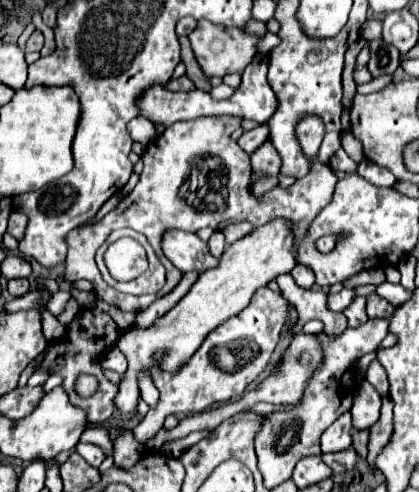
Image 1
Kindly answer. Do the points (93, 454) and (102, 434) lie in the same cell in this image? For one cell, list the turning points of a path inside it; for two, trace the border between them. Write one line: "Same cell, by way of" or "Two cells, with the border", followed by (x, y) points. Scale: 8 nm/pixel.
Two cells, with the border (80, 442), (98, 444), (105, 450), (106, 454)

